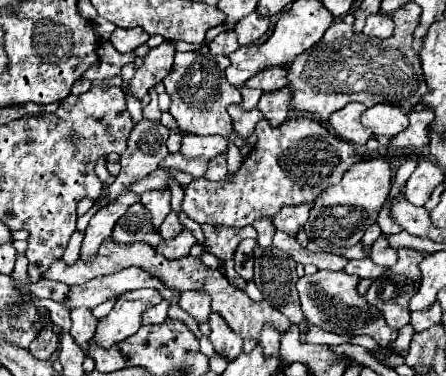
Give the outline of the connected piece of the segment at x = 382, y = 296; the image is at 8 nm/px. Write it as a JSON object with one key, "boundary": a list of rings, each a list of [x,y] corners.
{"boundary":[[[399,248],[399,260],[393,268],[387,268],[373,284],[371,288],[367,290],[367,298],[369,298],[369,304],[373,304],[387,320],[389,326],[393,328],[401,328],[405,324],[409,324],[409,316],[411,316],[411,310],[409,310],[409,300],[417,294],[419,290],[419,284],[421,284],[421,270],[419,270],[419,262],[423,260],[423,252],[419,250],[411,250],[411,248]]]}

